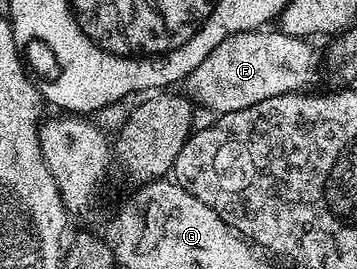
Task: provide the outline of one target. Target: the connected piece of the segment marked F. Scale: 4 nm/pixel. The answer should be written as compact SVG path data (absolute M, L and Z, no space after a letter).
M280 28L244 30L232 34L184 79L184 93L198 107L206 106L222 115L239 108L251 108L251 104L271 100L271 96L304 91L317 70L317 54L313 51L313 44L304 38L284 34Z

